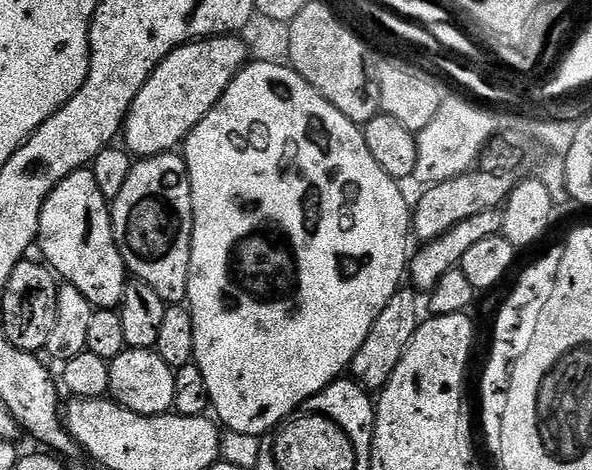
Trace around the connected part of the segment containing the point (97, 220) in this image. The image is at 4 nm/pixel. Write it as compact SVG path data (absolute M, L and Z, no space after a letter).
M85 167L74 171L46 199L42 207L42 219L40 220L40 236L38 238L38 250L45 262L50 266L57 278L63 279L67 284L73 285L96 309L116 309L130 280L128 268L124 266L124 260L120 249L116 246L116 236L112 230L112 214L110 201L98 191L98 183L94 183L94 175L91 168Z

